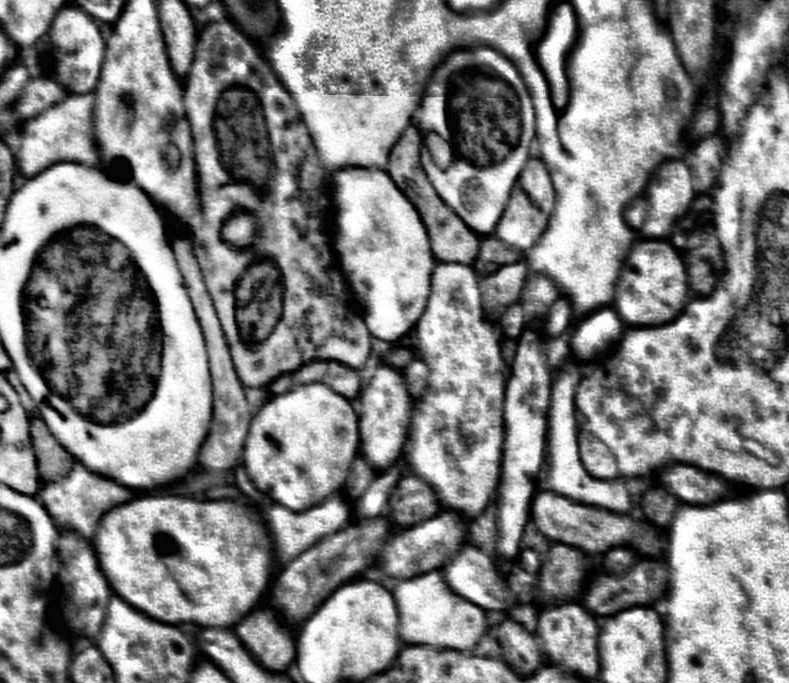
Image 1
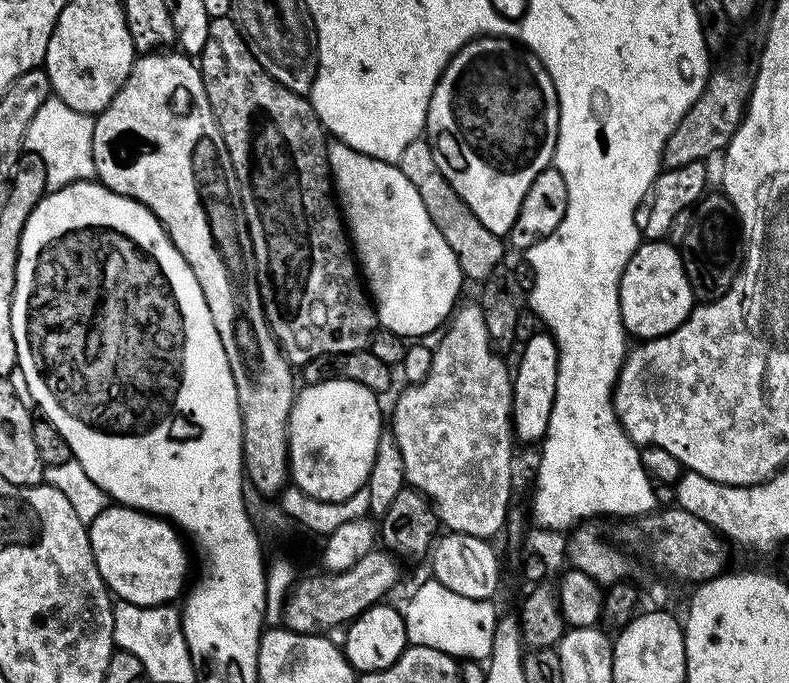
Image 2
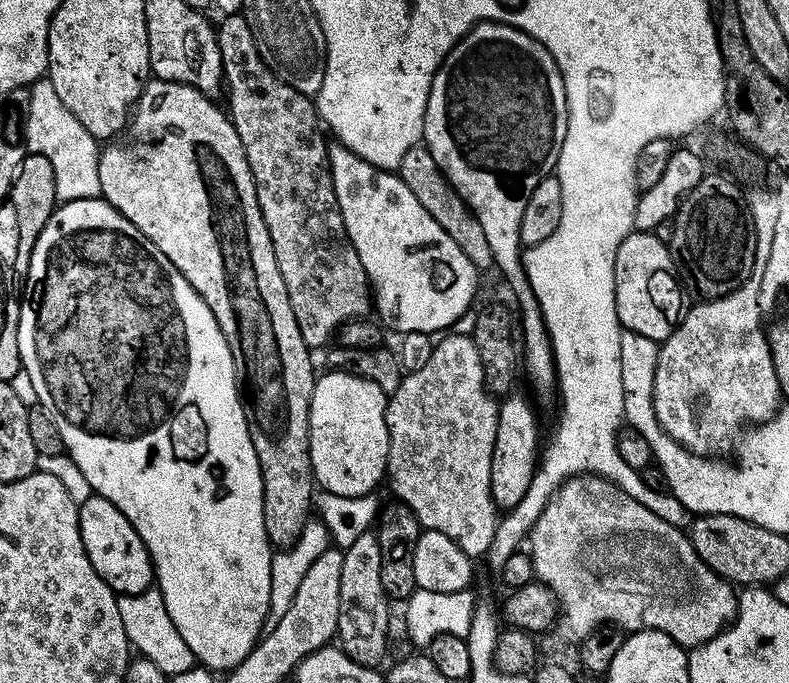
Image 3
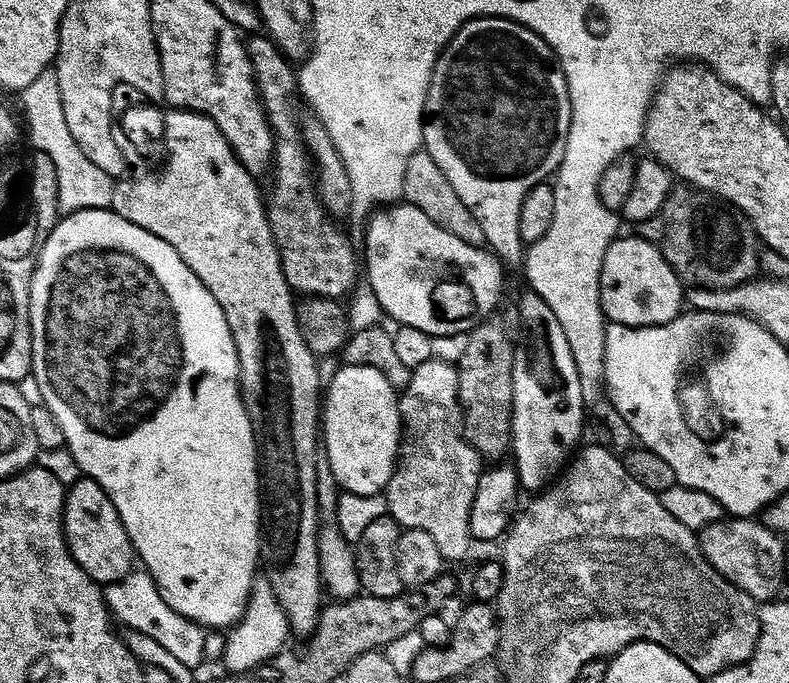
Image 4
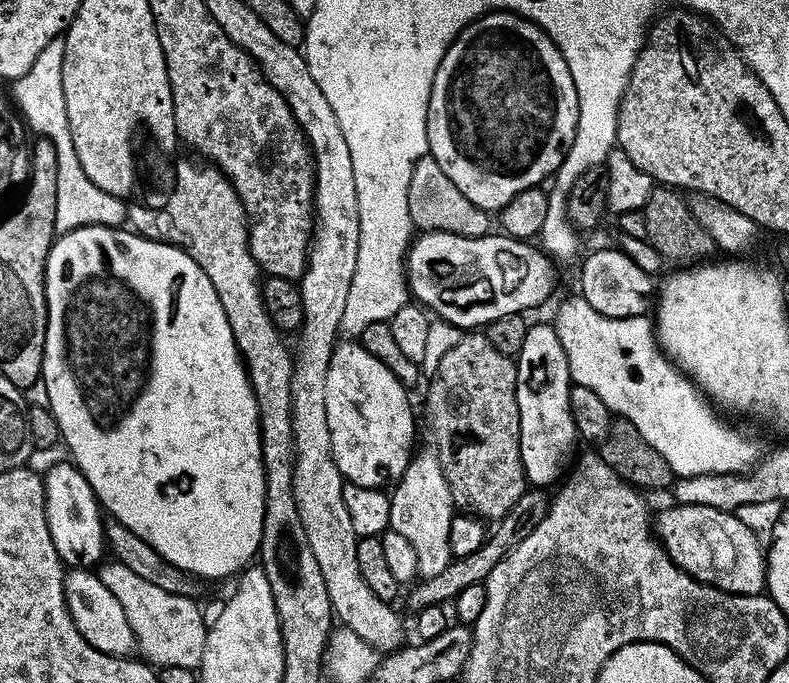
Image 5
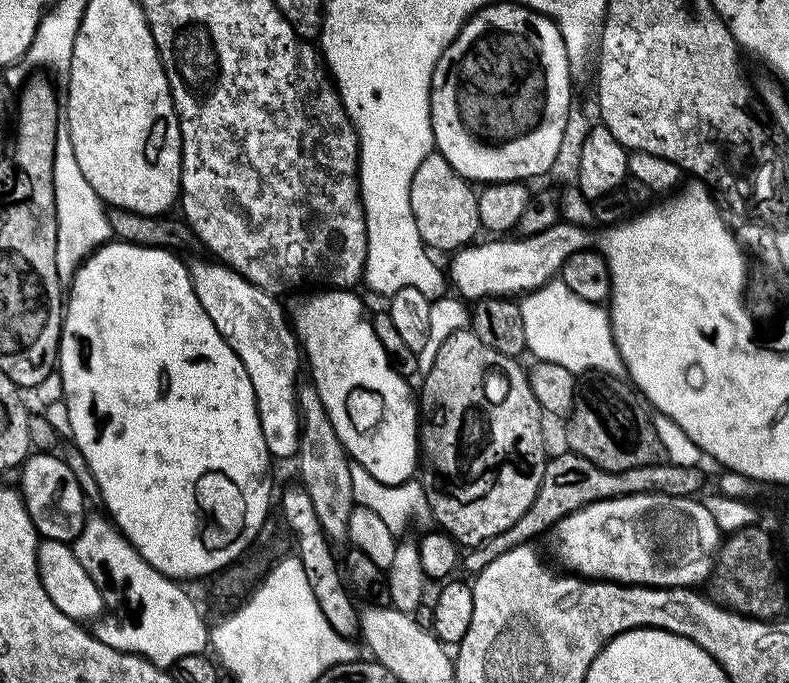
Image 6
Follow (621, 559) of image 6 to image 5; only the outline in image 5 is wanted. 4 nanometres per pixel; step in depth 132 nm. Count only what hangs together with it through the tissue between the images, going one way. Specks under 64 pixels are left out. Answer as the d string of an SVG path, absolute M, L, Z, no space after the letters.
M676 504L672 508L664 508L654 516L654 532L664 551L680 567L689 572L695 580L701 580L724 592L735 592L738 596L758 596L766 588L766 552L756 536L738 519L735 512L714 510L710 506L694 506L693 504Z

